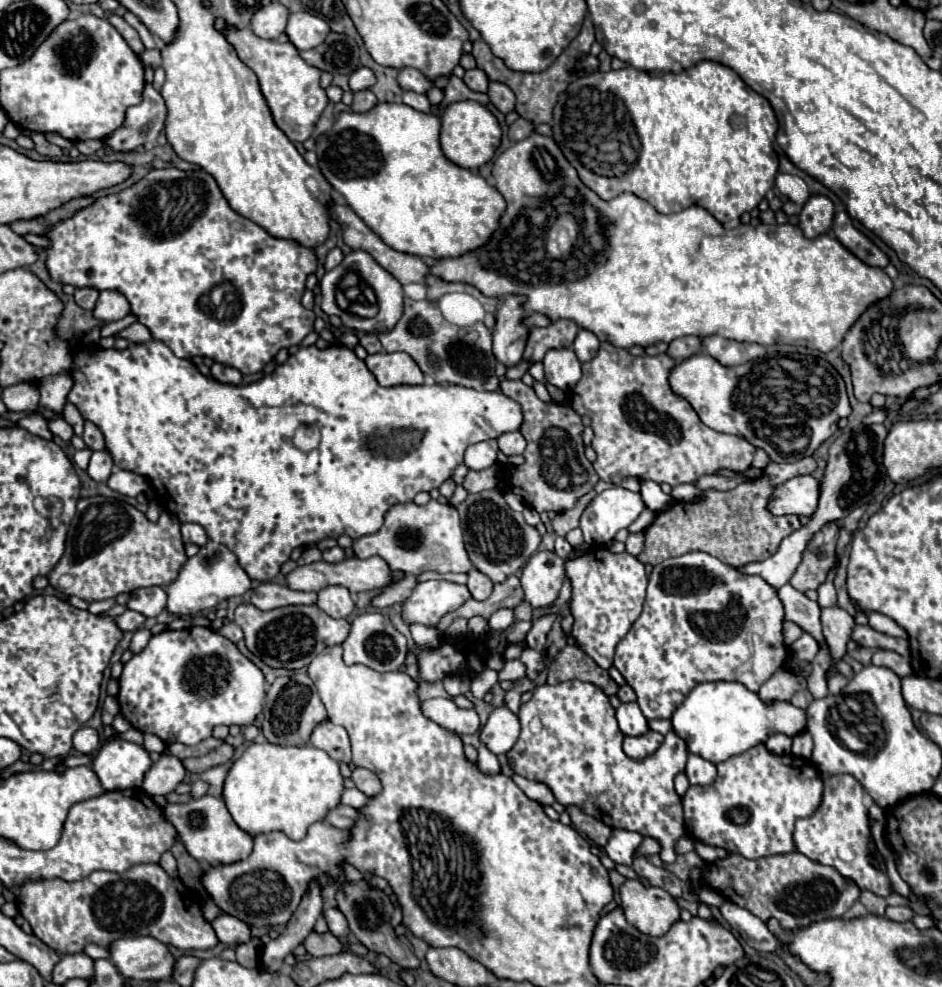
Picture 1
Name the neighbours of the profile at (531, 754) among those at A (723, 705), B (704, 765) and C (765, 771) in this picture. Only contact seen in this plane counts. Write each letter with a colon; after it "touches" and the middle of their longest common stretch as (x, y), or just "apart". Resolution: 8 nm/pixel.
A: touches (682, 739)
B: touches (685, 762)
C: touches (683, 815)

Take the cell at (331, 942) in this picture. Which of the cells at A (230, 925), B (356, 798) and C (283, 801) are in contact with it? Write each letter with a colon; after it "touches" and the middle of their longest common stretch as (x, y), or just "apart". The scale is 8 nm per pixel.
A: apart
B: apart
C: apart

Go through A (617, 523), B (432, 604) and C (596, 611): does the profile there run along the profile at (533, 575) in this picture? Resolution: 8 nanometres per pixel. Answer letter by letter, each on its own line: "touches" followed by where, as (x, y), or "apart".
A: apart
B: apart
C: touches (563, 568)

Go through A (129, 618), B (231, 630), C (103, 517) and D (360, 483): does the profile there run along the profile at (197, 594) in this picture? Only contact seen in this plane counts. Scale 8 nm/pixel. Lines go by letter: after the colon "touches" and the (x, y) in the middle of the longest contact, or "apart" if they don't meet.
A: apart
B: apart
C: touches (177, 573)
D: touches (234, 555)

